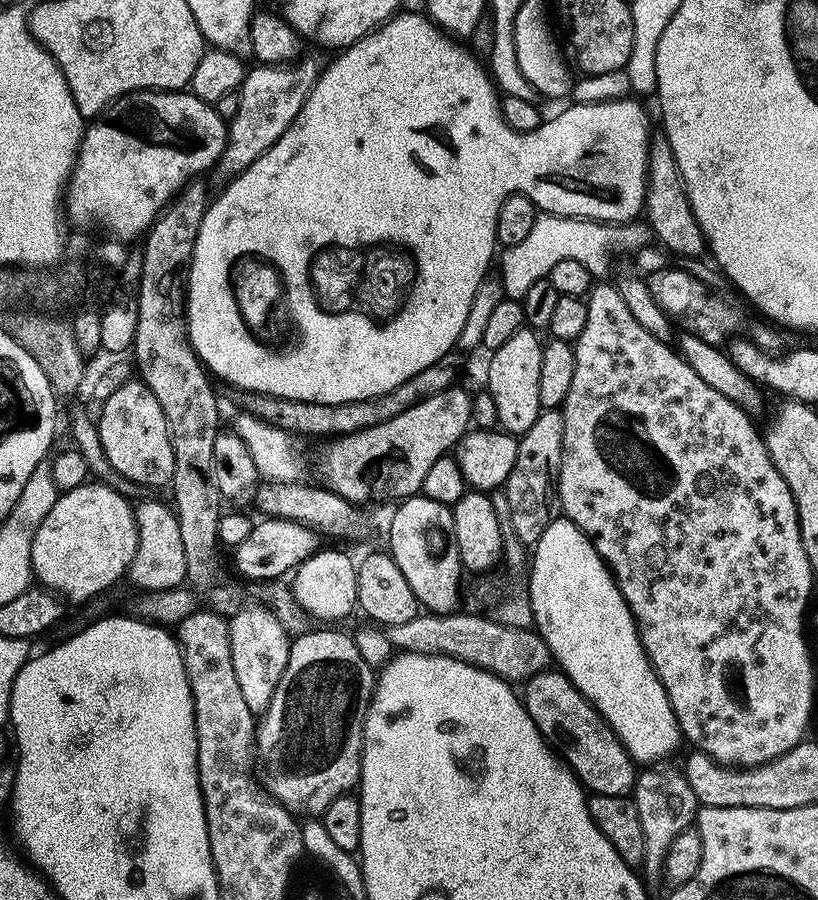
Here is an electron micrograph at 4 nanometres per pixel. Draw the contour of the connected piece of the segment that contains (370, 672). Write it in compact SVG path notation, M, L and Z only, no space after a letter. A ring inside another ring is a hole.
M307 630L291 641L286 670L256 725L254 752L264 763L262 787L272 799L293 814L320 818L334 798L349 795L359 785L364 720L373 687L374 670L358 654L349 633ZM284 720L288 723L285 760Z

